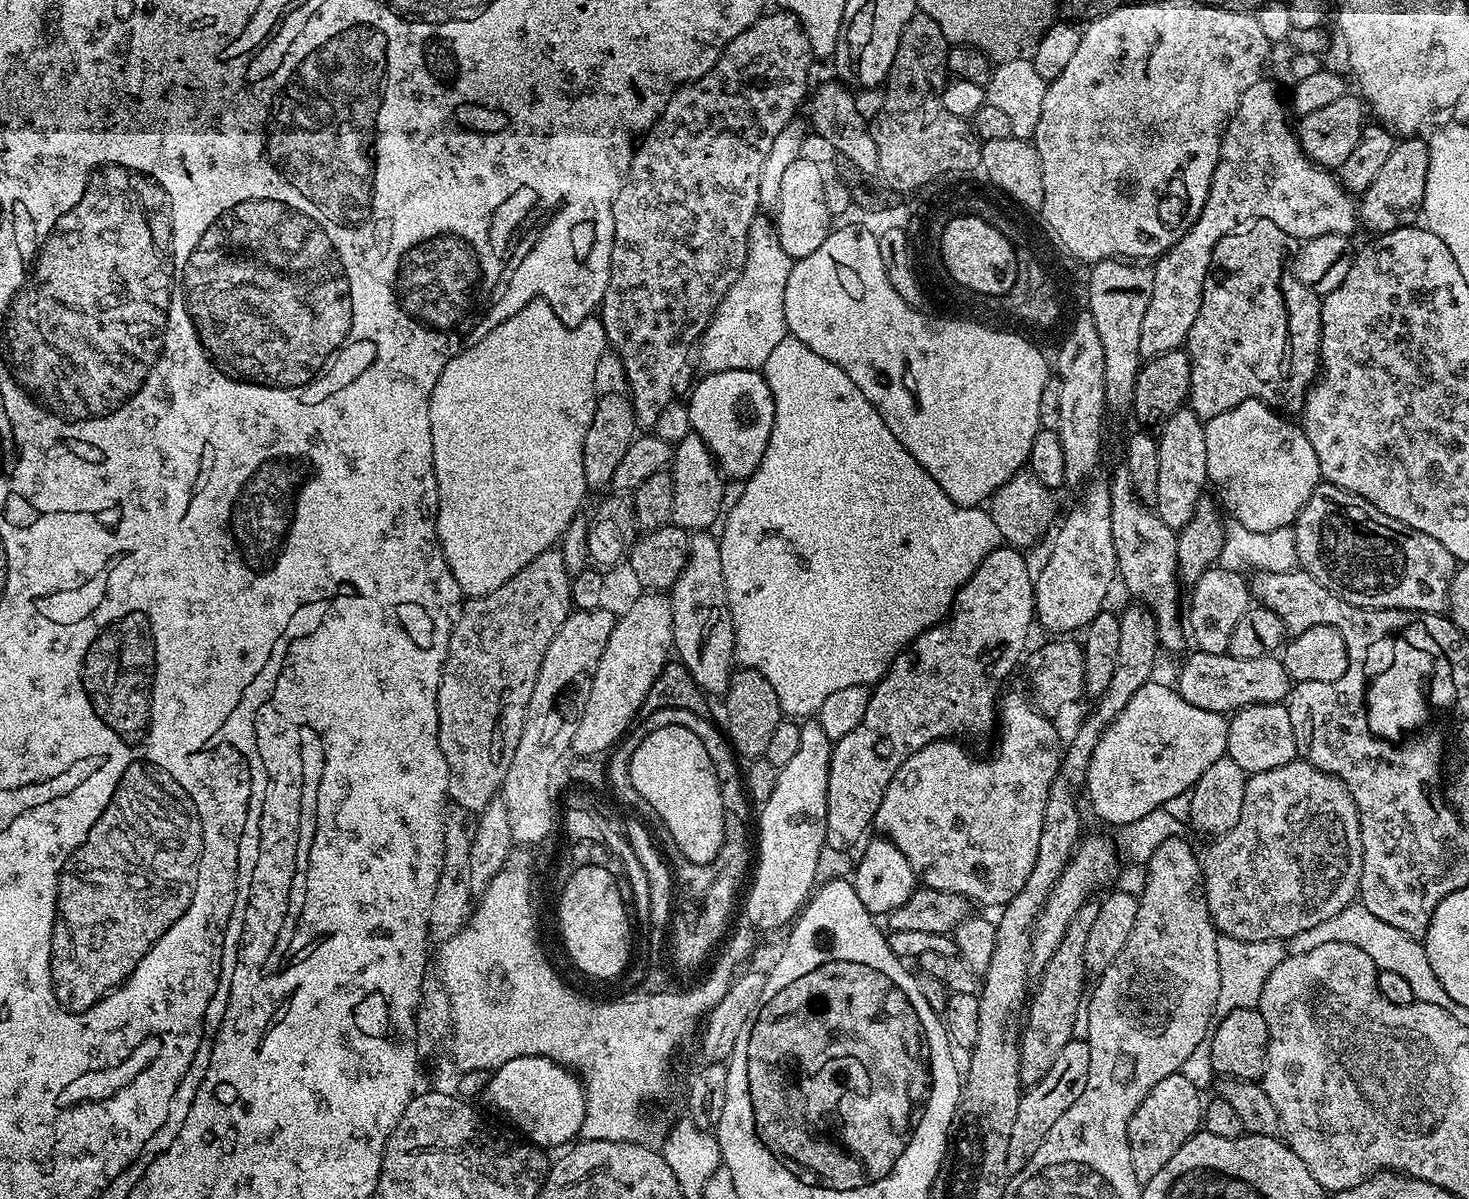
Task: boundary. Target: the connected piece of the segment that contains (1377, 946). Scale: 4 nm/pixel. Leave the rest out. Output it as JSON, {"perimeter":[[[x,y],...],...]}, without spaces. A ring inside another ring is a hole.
{"perimeter":[[[1353,902],[1342,910],[1338,910],[1338,914],[1334,914],[1334,918],[1326,918],[1326,922],[1318,922],[1318,926],[1313,926],[1310,930],[1298,930],[1298,934],[1294,934],[1286,941],[1286,948],[1291,955],[1297,956],[1306,954],[1326,942],[1357,944],[1362,950],[1366,950],[1366,954],[1370,954],[1377,969],[1394,970],[1398,974],[1402,974],[1402,978],[1406,978],[1406,982],[1410,982],[1419,1003],[1433,1004],[1446,1009],[1453,1007],[1450,994],[1446,994],[1446,990],[1442,990],[1442,982],[1438,982],[1438,978],[1430,966],[1430,958],[1426,958],[1423,943],[1417,937],[1406,934],[1395,926],[1390,926],[1390,922],[1382,922],[1382,918],[1374,918],[1374,914],[1370,914],[1370,910],[1366,910],[1364,904]]]}

